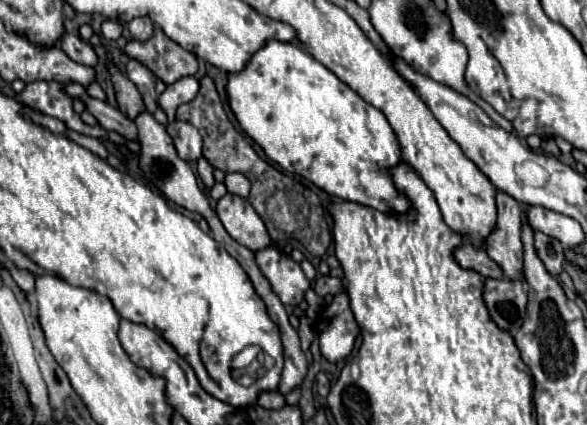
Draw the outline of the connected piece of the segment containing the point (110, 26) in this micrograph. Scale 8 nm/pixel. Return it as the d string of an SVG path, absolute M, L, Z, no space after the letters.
M105 21L105 23L101 25L101 31L103 31L103 37L105 37L105 39L119 39L119 35L121 35L121 25L115 23L115 21Z

